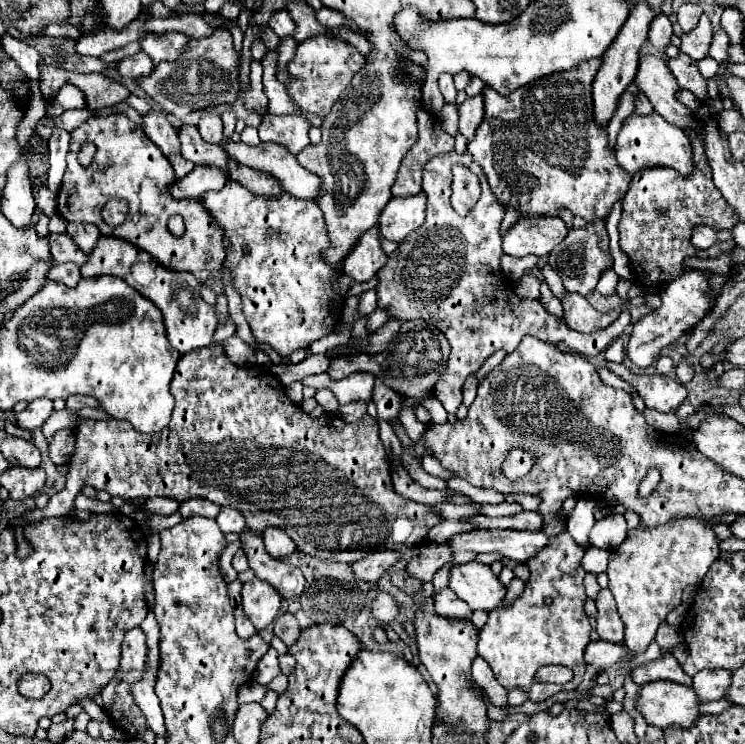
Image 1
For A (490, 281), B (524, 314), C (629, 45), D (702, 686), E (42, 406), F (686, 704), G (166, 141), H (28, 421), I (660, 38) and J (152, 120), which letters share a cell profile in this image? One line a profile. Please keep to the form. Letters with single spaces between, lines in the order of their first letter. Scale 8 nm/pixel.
A B
C
D
E H
F
G J
I

